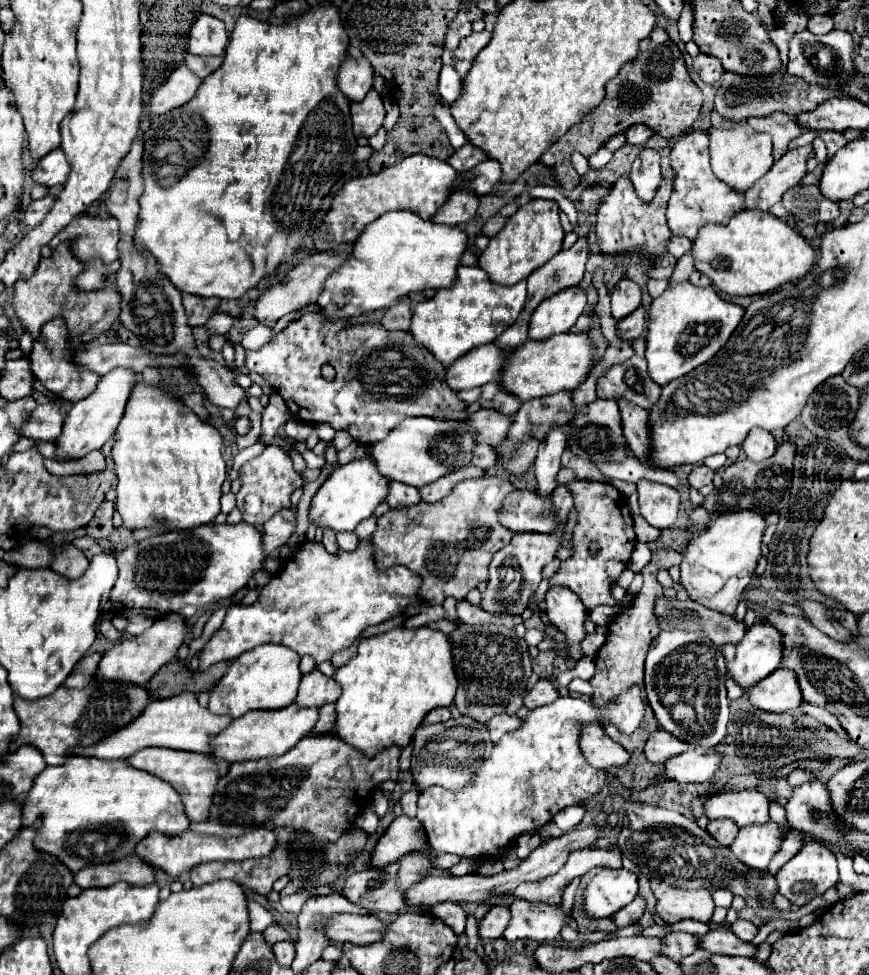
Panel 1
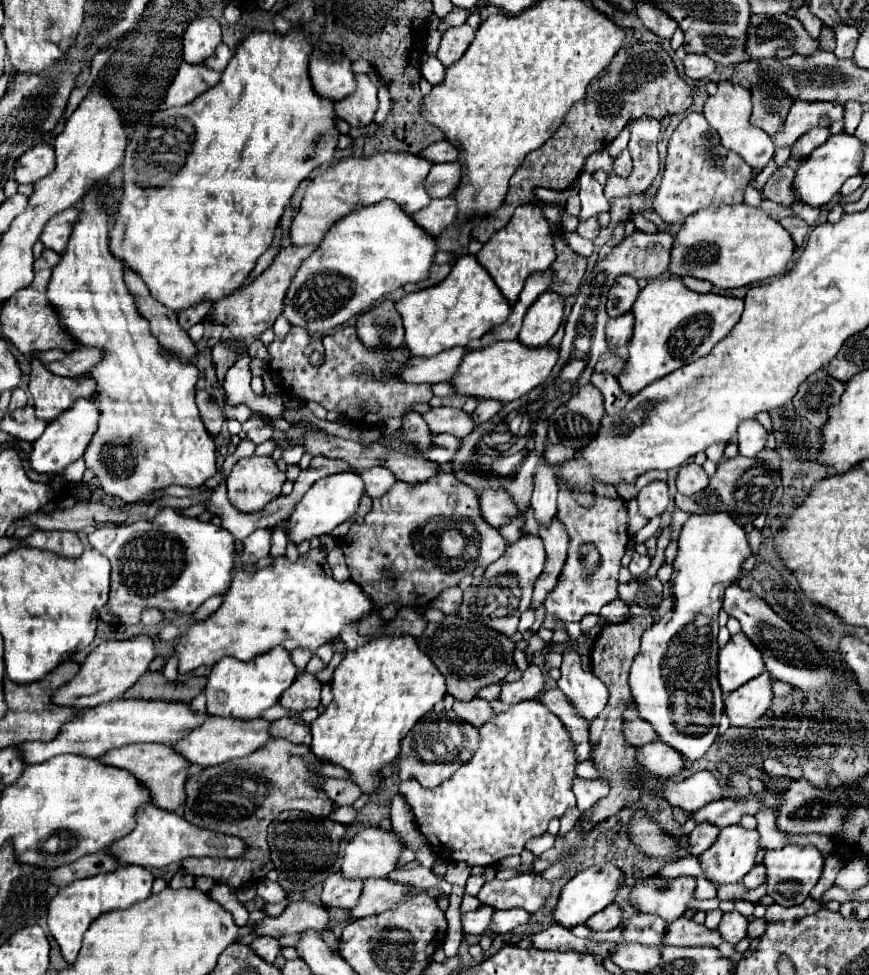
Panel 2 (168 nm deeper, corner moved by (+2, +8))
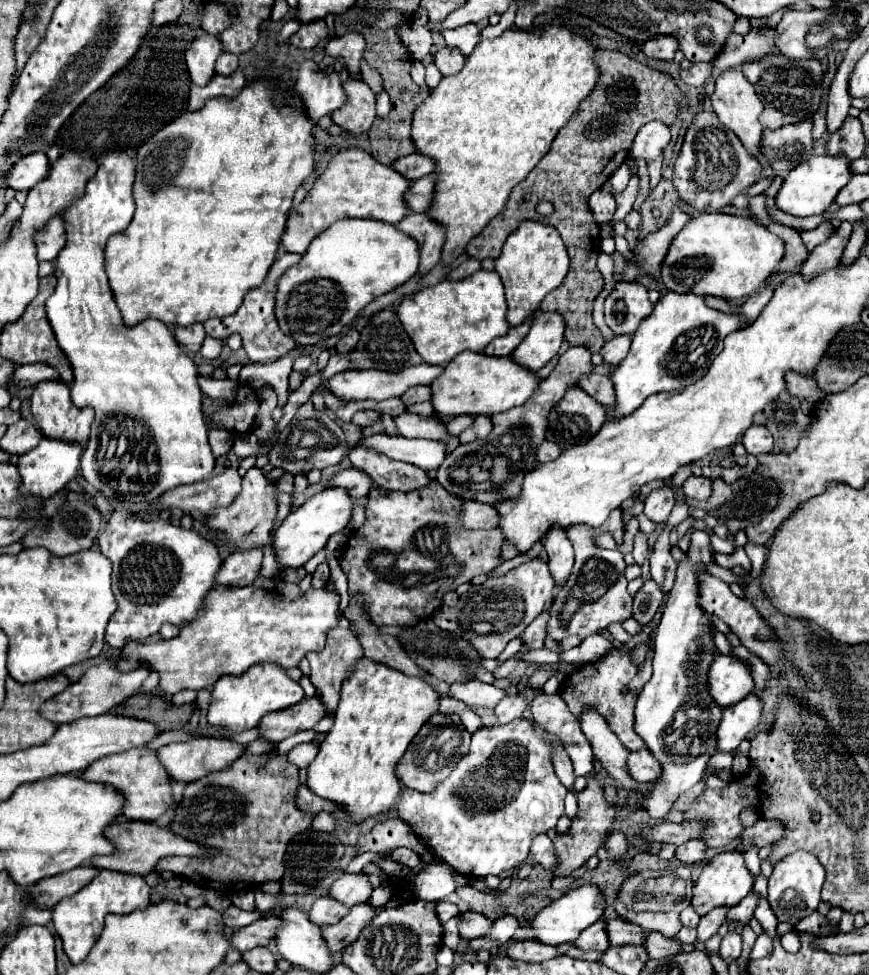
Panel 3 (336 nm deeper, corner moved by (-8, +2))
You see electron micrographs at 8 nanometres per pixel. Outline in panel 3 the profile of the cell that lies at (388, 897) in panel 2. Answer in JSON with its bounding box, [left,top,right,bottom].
[322,901,380,953]

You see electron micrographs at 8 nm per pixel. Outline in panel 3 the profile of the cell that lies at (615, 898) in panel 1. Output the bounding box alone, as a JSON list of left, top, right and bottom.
[532,883,606,945]

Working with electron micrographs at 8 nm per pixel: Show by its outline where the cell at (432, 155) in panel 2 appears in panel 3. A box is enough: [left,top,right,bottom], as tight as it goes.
[394,153,436,179]

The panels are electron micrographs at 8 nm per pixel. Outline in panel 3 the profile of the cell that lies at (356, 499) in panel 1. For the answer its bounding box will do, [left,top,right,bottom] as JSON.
[274,487,354,567]

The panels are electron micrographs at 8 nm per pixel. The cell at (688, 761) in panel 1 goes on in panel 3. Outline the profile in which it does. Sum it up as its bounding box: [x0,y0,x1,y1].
[628,747,660,781]

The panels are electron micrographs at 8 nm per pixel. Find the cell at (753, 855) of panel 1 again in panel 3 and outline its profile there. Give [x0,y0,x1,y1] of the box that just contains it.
[692,849,754,915]

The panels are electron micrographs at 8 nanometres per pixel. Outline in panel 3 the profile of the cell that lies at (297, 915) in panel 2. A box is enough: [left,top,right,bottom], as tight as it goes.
[230,915,280,953]

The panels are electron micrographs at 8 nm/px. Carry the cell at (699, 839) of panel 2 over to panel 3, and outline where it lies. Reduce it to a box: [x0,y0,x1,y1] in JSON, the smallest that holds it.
[676,839,706,863]

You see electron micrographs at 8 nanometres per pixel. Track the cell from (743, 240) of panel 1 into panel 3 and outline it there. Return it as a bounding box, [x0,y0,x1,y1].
[662,213,784,299]

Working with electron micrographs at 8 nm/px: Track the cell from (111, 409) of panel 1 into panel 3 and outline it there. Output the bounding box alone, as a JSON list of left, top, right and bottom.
[18,437,82,497]

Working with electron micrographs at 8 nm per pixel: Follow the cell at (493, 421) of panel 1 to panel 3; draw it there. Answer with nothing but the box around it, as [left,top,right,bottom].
[394,413,452,441]

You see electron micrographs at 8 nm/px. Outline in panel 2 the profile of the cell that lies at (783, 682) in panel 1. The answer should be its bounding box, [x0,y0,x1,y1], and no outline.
[724,671,772,727]

